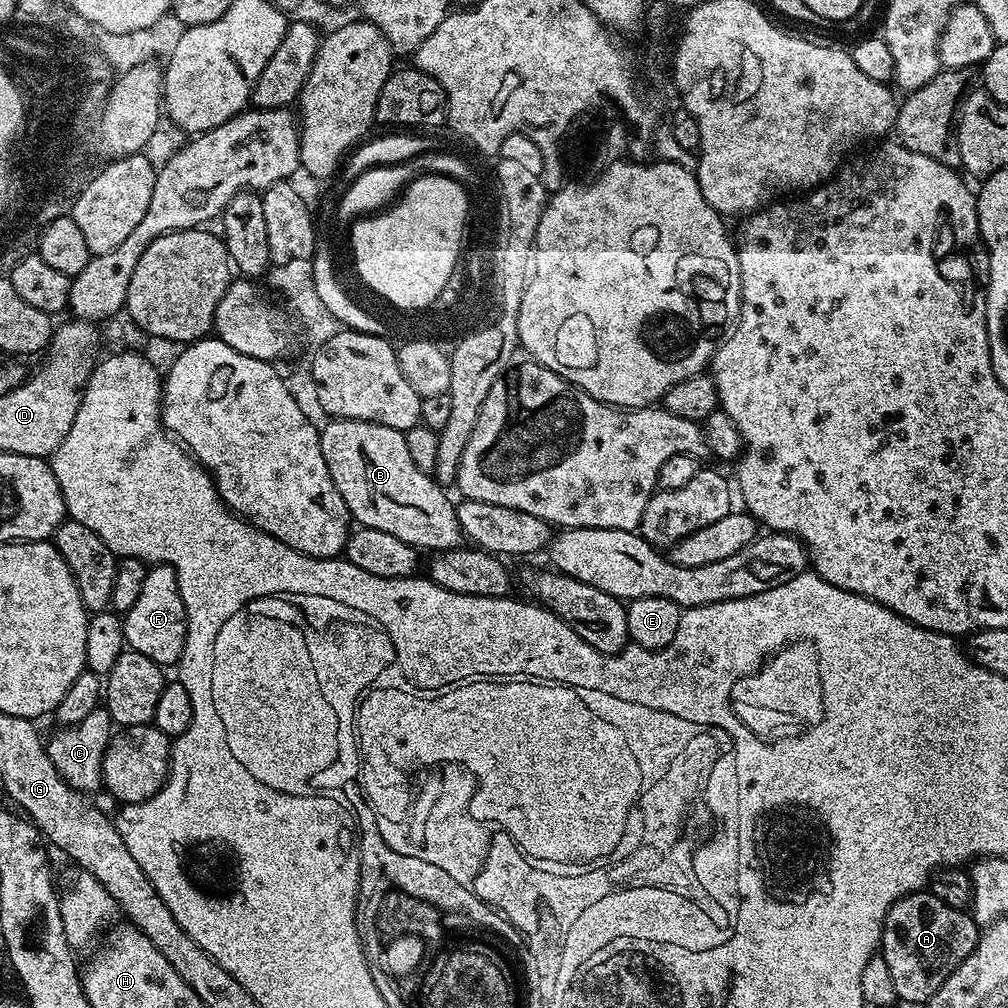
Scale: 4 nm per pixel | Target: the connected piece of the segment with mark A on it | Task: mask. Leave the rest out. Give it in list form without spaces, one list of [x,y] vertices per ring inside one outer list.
[[[930,890],[911,892],[894,901],[884,919],[879,951],[886,958],[897,997],[908,1004],[923,1006],[972,953],[980,934],[981,929],[967,911],[946,906]]]

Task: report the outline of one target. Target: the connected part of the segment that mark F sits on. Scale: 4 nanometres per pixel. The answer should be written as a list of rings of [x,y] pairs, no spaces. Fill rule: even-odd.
[[[154,564],[149,567],[146,582],[138,594],[134,606],[123,613],[124,642],[131,651],[146,654],[154,663],[161,666],[179,665],[180,655],[186,646],[185,634],[188,632],[188,619],[178,590],[176,571],[168,564]]]

